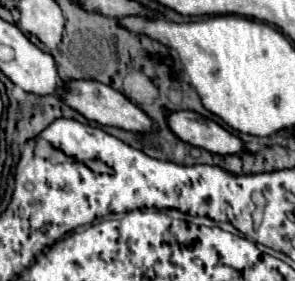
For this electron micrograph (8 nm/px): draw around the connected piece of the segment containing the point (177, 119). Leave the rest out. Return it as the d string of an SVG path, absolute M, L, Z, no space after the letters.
M174 112L168 116L168 124L174 130L174 134L178 134L178 138L190 142L192 146L210 150L212 154L226 156L248 150L238 136L230 134L214 120L196 112Z

